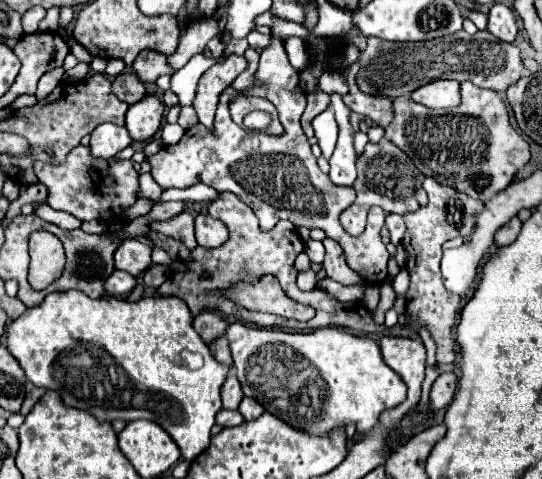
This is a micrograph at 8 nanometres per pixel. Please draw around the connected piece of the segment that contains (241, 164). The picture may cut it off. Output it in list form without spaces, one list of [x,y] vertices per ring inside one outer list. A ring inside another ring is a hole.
[[[272,37],[272,43],[264,47],[256,71],[270,71],[270,87],[254,85],[244,93],[270,99],[278,109],[280,121],[284,123],[284,133],[280,137],[274,137],[266,133],[238,129],[238,125],[230,119],[228,113],[228,103],[238,91],[234,87],[228,87],[220,95],[214,129],[206,129],[198,123],[184,133],[180,143],[162,147],[156,155],[148,157],[154,181],[164,189],[184,189],[196,183],[206,183],[220,193],[230,191],[256,211],[260,227],[266,231],[272,229],[280,219],[288,219],[296,227],[324,229],[328,237],[336,239],[342,245],[348,267],[360,273],[364,283],[384,283],[388,279],[387,263],[390,259],[386,245],[380,239],[380,229],[384,227],[384,211],[380,207],[372,207],[367,216],[366,229],[358,237],[352,237],[342,229],[338,215],[342,209],[354,203],[356,193],[352,187],[334,185],[330,177],[322,173],[316,165],[316,159],[310,151],[310,143],[300,127],[300,117],[306,107],[306,95],[298,87],[298,71],[290,65],[284,51],[284,43],[280,39]]]

